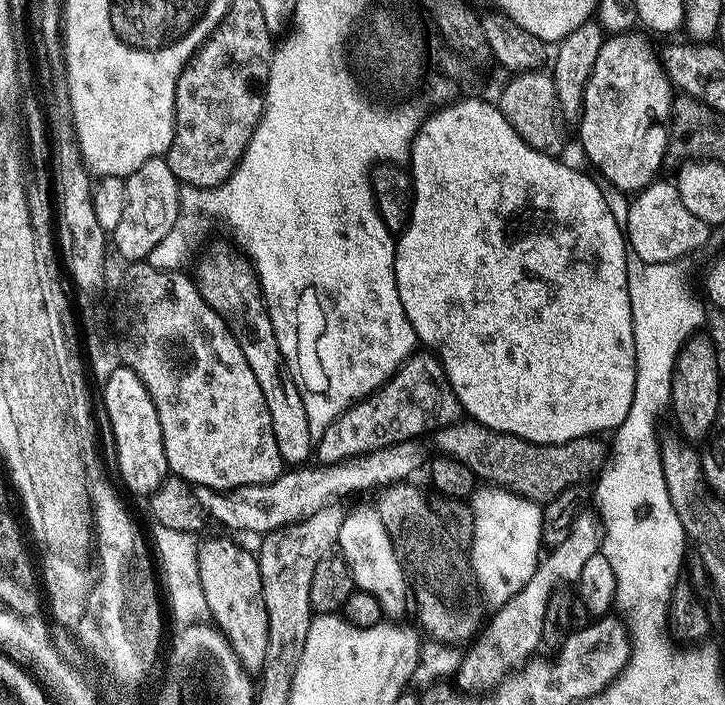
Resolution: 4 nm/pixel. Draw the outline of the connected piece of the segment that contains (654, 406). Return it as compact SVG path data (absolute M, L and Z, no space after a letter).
M631 250L626 254L626 278L630 294L630 314L636 347L636 381L632 412L626 414L624 428L635 430L641 437L652 436L660 415L672 403L672 375L676 361L691 341L691 336L704 324L704 308L688 296L680 285L684 272L679 263L651 264L642 262Z

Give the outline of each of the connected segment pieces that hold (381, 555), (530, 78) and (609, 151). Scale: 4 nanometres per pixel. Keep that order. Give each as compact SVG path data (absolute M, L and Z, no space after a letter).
M373 505L358 506L354 511L345 513L339 526L337 547L347 565L353 585L361 592L374 594L385 617L392 620L403 617L400 615L406 610L410 593L405 584L404 571L390 544L389 534L383 529L382 520Z
M533 70L521 72L511 77L512 84L508 84L498 96L498 107L500 112L508 120L510 126L519 136L526 141L534 150L545 152L548 156L559 157L564 148L564 128L562 123L562 111L560 109L560 98L556 93L556 81L544 70Z
M616 36L605 39L602 50L598 50L598 58L594 62L594 70L590 74L587 84L584 85L584 102L580 109L578 127L580 127L580 144L584 147L584 152L588 155L588 160L617 188L620 192L635 194L648 187L653 180L657 179L660 163L664 160L664 148L666 152L666 125L672 115L674 103L674 89L668 83L668 76L664 73L664 66L659 55L652 53L652 48L648 44L635 44L628 36Z

